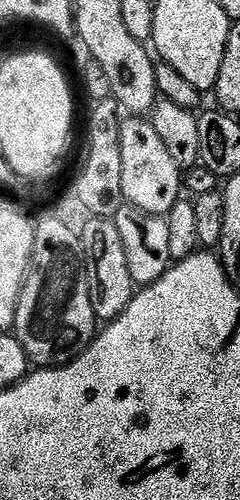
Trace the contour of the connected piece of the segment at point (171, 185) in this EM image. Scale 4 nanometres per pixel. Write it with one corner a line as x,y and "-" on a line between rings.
127,116
121,122
119,141
122,144
122,193
125,202
148,215
166,217
182,197
182,169
176,166
174,157
167,152
151,120
143,116

